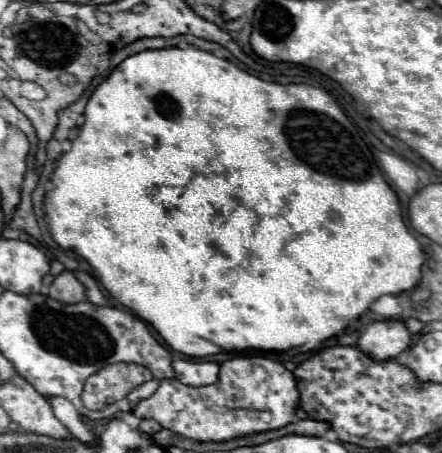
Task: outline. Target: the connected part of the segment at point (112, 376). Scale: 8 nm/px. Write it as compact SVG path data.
M137 364L105 366L87 380L81 398L89 410L99 410L105 404L123 400L131 390L147 380L153 380L151 372Z

